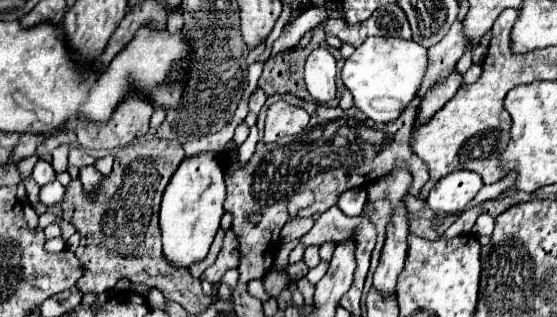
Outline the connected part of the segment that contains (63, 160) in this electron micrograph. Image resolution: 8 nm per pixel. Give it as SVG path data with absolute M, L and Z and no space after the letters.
M62 144L62 146L58 146L58 148L52 152L52 156L54 156L52 166L54 166L56 172L64 172L64 170L66 170L66 164L68 164L68 150L70 150L70 146L68 146L68 144Z

